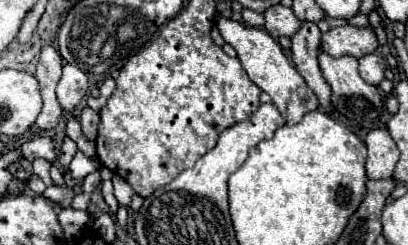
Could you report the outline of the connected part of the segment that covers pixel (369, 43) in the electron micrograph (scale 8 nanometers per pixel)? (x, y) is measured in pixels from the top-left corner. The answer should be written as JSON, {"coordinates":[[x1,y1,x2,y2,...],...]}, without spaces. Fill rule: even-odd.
{"coordinates":[[341,25,329,29,321,39,321,49,325,49,331,57,341,55,353,55,363,57,369,53,375,53,379,47,379,41,369,27,353,27,353,25]]}

